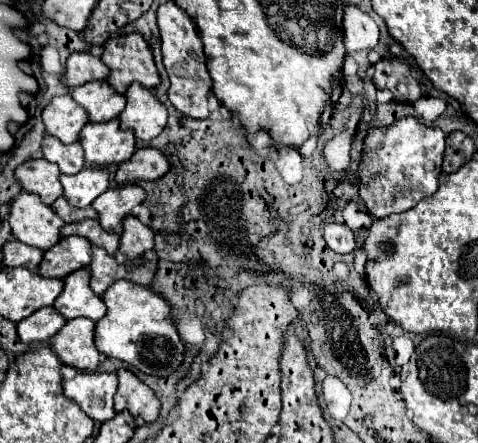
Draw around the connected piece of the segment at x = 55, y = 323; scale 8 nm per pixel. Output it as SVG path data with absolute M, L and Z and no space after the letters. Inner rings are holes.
M45 306L33 312L31 316L27 316L25 320L21 320L17 324L17 332L25 344L47 342L51 336L55 336L65 326L65 322L67 320L53 306Z

